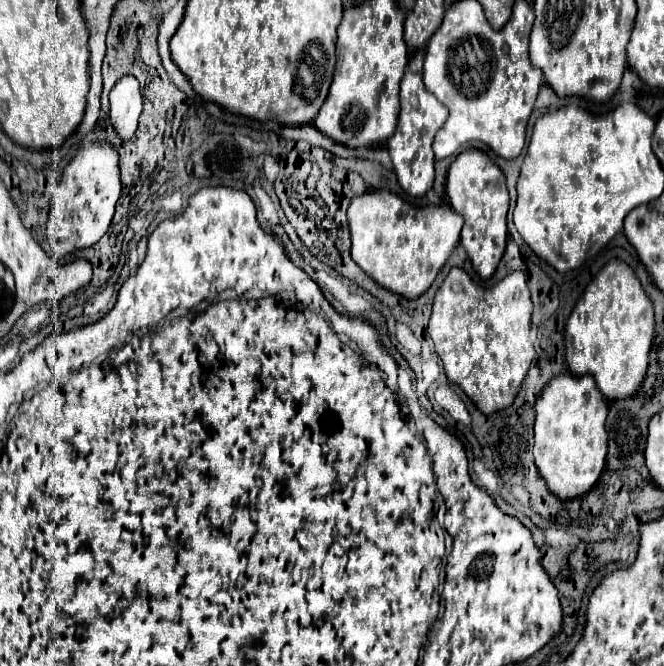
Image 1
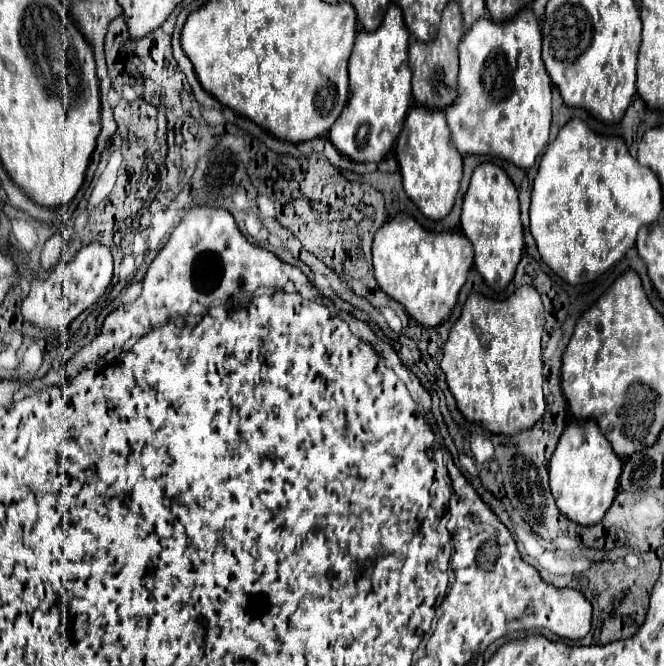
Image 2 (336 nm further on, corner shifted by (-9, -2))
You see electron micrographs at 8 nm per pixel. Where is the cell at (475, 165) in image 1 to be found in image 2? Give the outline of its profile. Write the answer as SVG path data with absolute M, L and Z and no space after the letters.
M482 163L474 169L470 187L464 195L460 227L474 247L474 265L484 277L486 285L496 291L504 291L506 285L512 281L524 253L518 193L504 169L494 163Z

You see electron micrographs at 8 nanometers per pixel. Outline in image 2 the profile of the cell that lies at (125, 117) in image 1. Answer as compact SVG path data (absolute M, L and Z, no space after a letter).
M56 233L44 243L40 251L40 271L48 271L50 267L56 267L62 251L64 251L64 237Z

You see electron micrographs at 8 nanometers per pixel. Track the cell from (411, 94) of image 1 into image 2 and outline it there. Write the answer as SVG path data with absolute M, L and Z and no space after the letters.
M412 107L396 143L396 159L406 195L428 219L442 221L454 205L462 179L462 155L452 145L444 113L430 111L426 107Z

